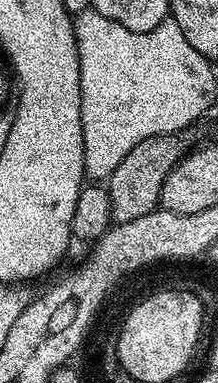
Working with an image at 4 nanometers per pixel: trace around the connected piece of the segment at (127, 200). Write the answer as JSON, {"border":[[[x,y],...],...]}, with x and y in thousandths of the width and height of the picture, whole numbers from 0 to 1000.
{"border":[[[803,350],[661,363],[619,379],[619,389],[601,389],[601,399],[583,399],[583,410],[564,410],[564,420],[546,420],[528,452],[509,452],[491,470],[518,582],[619,577],[633,567],[674,567],[674,556],[725,548],[748,473],[766,473],[784,441],[858,394],[858,384],[830,376],[830,360],[826,350]]]}

